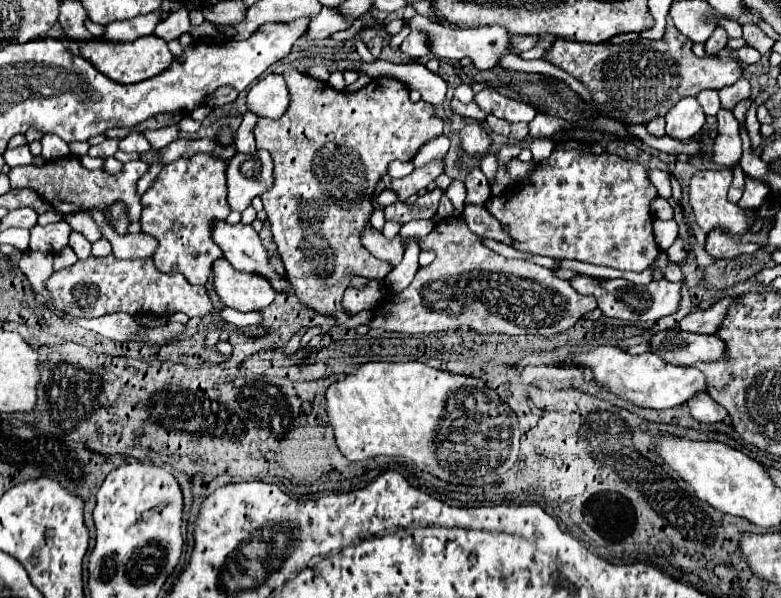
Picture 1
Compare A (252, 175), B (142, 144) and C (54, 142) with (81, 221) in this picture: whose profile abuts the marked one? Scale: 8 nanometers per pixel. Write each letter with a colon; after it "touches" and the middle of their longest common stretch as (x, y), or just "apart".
A: apart
B: apart
C: apart

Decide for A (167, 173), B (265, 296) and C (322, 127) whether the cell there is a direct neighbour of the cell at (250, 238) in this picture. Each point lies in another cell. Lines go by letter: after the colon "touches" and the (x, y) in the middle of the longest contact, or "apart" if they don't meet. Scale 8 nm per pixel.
A: touches (211, 236)
B: touches (250, 272)
C: touches (288, 282)

